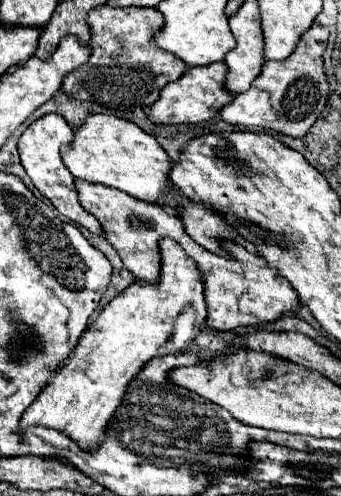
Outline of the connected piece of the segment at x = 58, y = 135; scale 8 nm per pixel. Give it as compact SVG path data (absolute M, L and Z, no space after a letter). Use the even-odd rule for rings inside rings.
M48 113L44 117L40 117L38 121L30 123L26 127L26 131L20 135L18 139L18 153L20 153L20 163L26 169L28 177L32 179L34 187L58 209L58 213L62 213L64 217L68 217L70 221L74 221L76 225L86 227L90 233L102 235L100 223L94 215L90 215L88 211L84 211L84 207L80 207L78 203L78 195L74 189L74 177L68 173L68 169L62 163L60 157L60 147L64 143L72 141L72 129L68 127L68 123L64 121L64 117L56 115L56 113Z

